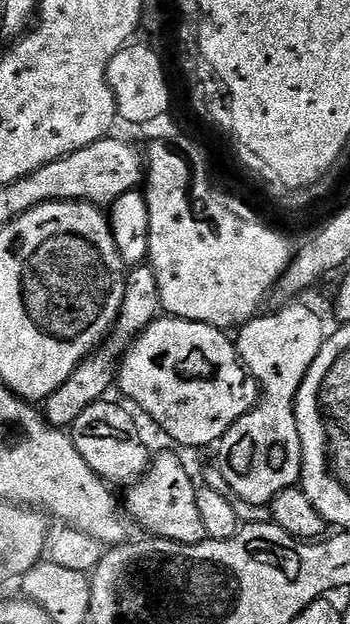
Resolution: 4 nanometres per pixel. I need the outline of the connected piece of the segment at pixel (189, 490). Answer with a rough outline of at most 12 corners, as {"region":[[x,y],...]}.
{"region":[[175,453],[156,456],[126,491],[152,536],[196,545],[197,485]]}

